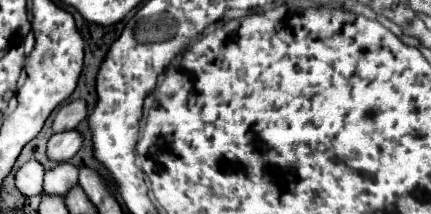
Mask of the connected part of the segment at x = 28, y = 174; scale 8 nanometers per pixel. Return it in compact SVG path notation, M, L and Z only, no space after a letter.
M30 160L16 172L16 188L24 196L38 196L42 188L42 178L44 178L42 164L36 160Z

